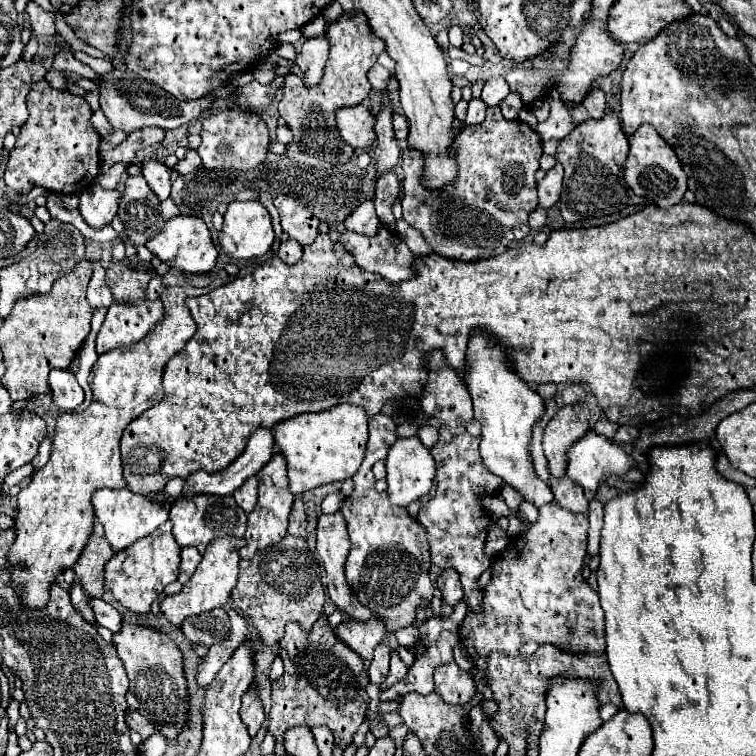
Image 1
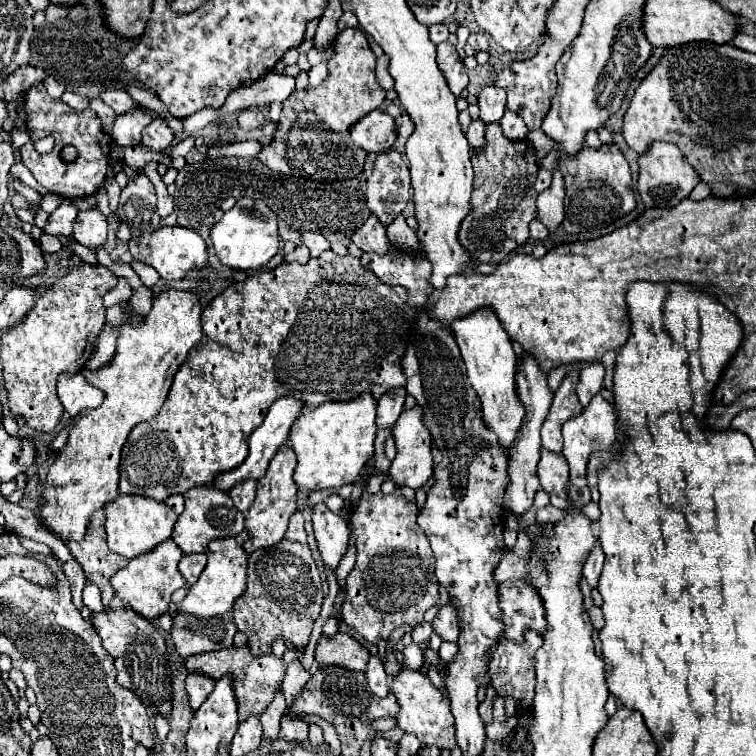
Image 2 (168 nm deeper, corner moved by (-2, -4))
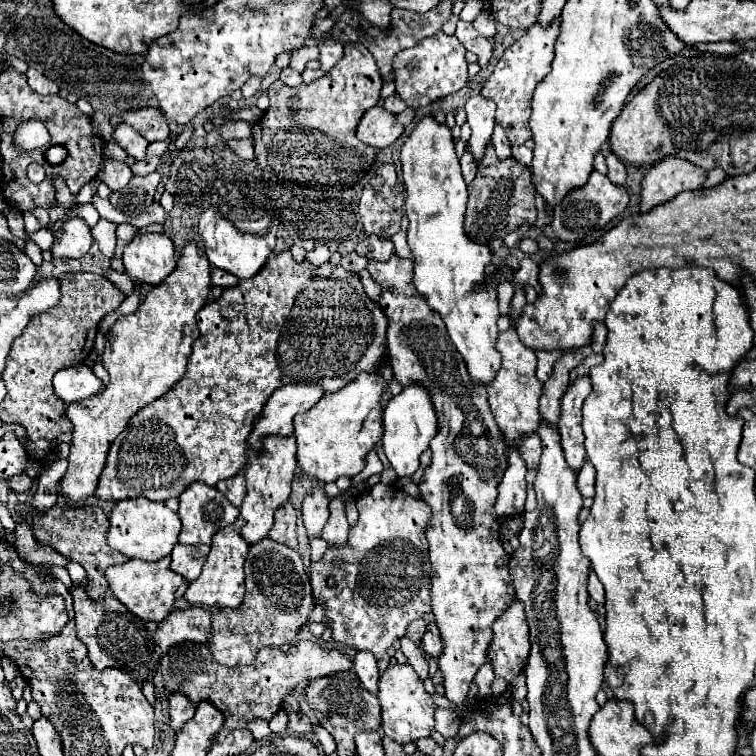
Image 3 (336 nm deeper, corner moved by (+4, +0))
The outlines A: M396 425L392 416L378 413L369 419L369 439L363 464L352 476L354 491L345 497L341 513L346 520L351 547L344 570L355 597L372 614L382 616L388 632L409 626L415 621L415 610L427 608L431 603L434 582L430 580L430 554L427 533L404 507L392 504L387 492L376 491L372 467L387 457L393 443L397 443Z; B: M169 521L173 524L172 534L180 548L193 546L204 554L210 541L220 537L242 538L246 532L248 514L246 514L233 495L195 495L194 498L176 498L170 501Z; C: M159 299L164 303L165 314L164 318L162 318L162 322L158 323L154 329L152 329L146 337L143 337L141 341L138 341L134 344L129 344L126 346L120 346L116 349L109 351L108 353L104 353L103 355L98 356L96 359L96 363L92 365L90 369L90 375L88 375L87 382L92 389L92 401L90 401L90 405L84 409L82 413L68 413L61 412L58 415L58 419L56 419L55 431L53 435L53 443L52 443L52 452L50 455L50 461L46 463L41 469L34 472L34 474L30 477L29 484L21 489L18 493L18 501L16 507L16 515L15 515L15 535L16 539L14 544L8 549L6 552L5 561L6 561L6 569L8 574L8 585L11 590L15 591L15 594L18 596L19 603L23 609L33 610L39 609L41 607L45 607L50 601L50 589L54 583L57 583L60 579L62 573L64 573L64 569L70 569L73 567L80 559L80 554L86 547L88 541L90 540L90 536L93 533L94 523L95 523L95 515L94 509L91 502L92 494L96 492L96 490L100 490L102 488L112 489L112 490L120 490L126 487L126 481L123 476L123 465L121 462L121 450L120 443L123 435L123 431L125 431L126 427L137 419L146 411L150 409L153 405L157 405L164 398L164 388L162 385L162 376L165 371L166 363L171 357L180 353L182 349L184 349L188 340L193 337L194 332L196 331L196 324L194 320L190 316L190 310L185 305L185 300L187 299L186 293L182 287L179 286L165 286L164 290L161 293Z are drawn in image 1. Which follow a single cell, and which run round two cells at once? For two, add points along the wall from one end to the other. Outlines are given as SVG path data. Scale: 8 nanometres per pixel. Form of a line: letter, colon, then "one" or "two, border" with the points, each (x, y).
A: one
B: one
C: one

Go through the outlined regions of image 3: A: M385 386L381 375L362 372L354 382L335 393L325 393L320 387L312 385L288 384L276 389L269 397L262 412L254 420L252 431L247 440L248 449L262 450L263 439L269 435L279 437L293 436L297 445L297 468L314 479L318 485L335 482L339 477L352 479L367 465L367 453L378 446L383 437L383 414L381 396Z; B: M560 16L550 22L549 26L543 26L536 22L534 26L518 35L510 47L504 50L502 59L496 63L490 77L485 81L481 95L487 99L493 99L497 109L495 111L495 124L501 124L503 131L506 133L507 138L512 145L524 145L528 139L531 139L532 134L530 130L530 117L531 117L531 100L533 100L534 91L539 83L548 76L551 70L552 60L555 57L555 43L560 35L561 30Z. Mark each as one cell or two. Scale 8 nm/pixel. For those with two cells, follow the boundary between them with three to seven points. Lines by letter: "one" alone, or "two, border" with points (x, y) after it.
A: two, border (325, 393), (312, 406), (298, 413), (292, 419), (293, 435)
B: one

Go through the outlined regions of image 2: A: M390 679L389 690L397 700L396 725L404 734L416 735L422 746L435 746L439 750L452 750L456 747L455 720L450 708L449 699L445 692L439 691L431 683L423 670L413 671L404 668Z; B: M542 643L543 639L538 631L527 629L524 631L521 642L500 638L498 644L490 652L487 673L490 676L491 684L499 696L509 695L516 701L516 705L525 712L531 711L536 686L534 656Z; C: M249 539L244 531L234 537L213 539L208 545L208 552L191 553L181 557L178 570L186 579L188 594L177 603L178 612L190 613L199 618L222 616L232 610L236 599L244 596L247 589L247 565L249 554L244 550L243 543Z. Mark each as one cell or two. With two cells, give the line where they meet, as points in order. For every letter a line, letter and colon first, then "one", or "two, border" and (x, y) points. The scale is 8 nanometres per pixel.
A: one
B: one
C: two, border (207, 554), (206, 563), (201, 573), (187, 587)

